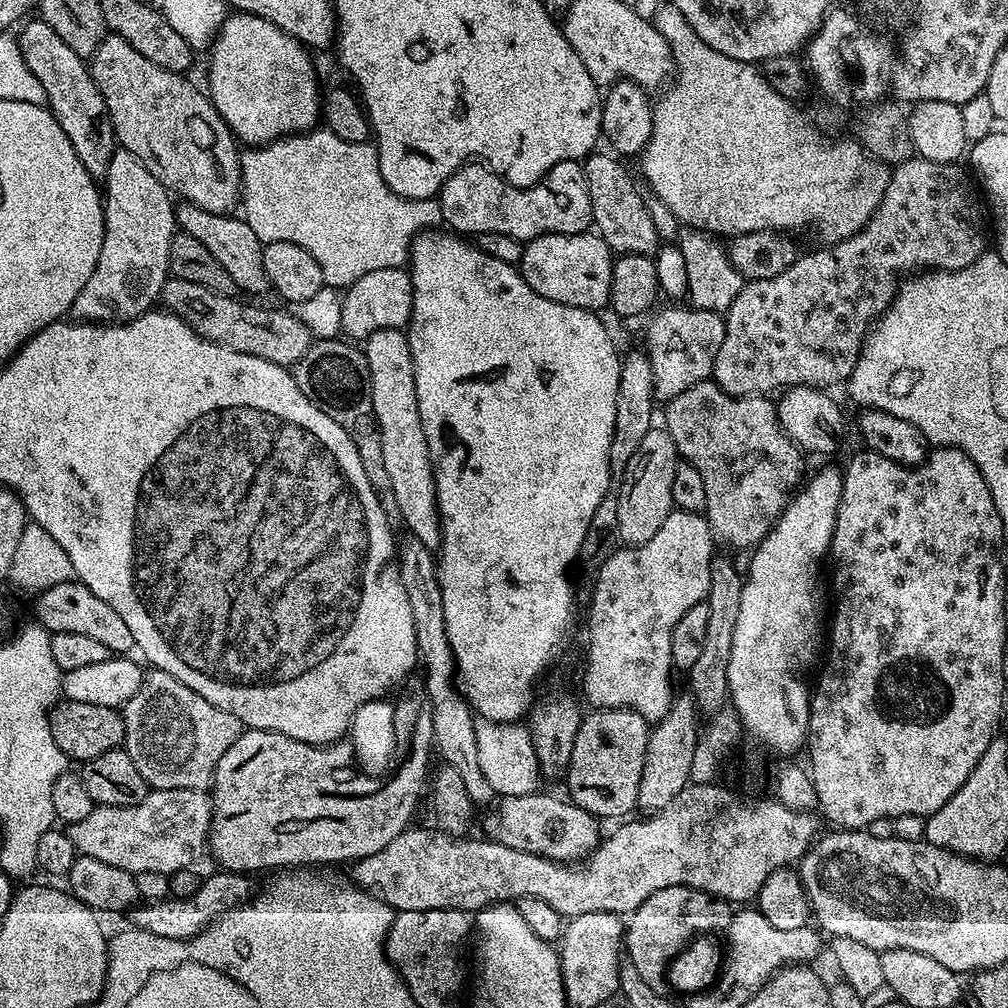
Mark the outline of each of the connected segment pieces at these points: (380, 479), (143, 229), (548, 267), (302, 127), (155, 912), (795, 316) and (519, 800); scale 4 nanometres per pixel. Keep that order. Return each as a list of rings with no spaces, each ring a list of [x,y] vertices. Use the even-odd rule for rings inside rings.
[[[344,338],[317,339],[304,357],[291,365],[290,371],[298,390],[302,390],[322,414],[334,418],[334,422],[350,434],[350,442],[354,442],[354,450],[358,450],[358,458],[362,458],[362,470],[366,470],[366,478],[382,506],[382,514],[386,514],[389,524],[396,526],[401,523],[400,511],[382,458],[382,434],[372,405],[372,387],[368,385],[368,363],[359,347],[351,348],[347,343],[351,344]]]
[[[121,147],[110,158],[108,172],[102,177],[102,199],[104,237],[98,266],[94,266],[94,274],[90,274],[86,286],[78,290],[71,315],[80,322],[123,324],[149,311],[170,279],[170,242],[178,231],[176,208],[163,182],[154,178],[134,154]]]
[[[589,230],[578,234],[546,234],[524,244],[524,253],[519,262],[520,276],[542,298],[550,298],[550,302],[562,302],[566,306],[600,310],[608,304],[610,294],[610,278],[614,253],[606,242],[595,231]]]
[[[237,11],[225,19],[208,54],[206,95],[241,145],[269,144],[271,140],[280,140],[283,136],[315,129],[321,123],[322,92],[320,96],[316,68],[308,57],[309,49],[295,36],[274,26],[274,22],[266,22],[266,18],[249,12]]]
[[[216,870],[213,876],[205,875],[201,882],[201,889],[188,898],[172,896],[167,900],[159,900],[153,904],[147,902],[131,909],[131,927],[140,928],[143,932],[158,934],[158,938],[178,938],[189,940],[206,930],[224,912],[245,903],[249,899],[247,875],[238,872]]]
[[[913,158],[895,165],[891,169],[888,185],[886,186],[886,194],[882,198],[882,202],[876,207],[875,214],[868,219],[861,232],[855,232],[853,236],[848,236],[845,240],[838,241],[837,244],[820,246],[817,252],[808,252],[805,256],[804,253],[797,255],[796,261],[786,270],[782,270],[782,274],[778,274],[774,278],[747,281],[739,294],[737,294],[737,297],[734,298],[732,304],[729,305],[727,311],[723,313],[724,337],[722,338],[722,346],[718,346],[718,358],[714,358],[711,374],[711,379],[715,380],[716,385],[727,396],[733,398],[757,394],[772,394],[775,388],[780,388],[779,390],[790,388],[819,388],[821,390],[828,390],[831,389],[831,384],[841,383],[840,385],[843,385],[852,375],[870,329],[875,325],[879,316],[891,306],[892,299],[897,294],[898,279],[896,280],[896,272],[908,272],[904,274],[912,274],[917,270],[953,272],[959,268],[972,268],[985,255],[984,216],[980,213],[981,197],[978,195],[978,192],[978,197],[976,197],[976,192],[972,189],[973,181],[970,179],[969,173],[967,171],[964,173],[960,167],[959,163],[943,164],[942,162],[930,162],[929,160],[919,158]]]
[[[537,790],[521,796],[505,796],[499,801],[493,816],[484,820],[484,828],[491,839],[522,850],[526,854],[544,856],[547,860],[579,862],[594,851],[602,839],[601,821],[582,810],[571,799],[559,800]]]

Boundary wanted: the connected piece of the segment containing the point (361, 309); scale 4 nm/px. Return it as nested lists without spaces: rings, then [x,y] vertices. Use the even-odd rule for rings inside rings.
[[[404,268],[370,270],[358,282],[349,284],[341,304],[341,329],[348,338],[367,338],[378,330],[403,329],[412,316],[412,277]]]

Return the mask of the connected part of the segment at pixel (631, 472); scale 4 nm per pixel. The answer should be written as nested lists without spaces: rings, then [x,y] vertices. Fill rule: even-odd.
[[[654,426],[642,438],[634,458],[626,466],[618,491],[618,530],[617,537],[625,545],[635,546],[650,542],[658,534],[658,526],[674,511],[672,491],[674,490],[674,470],[678,463],[678,453],[674,438],[660,426]]]

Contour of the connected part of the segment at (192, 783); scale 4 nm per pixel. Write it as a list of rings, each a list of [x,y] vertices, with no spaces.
[[[148,670],[135,694],[124,703],[124,751],[130,754],[138,774],[149,789],[207,789],[218,762],[240,736],[242,725],[234,714],[206,702],[178,678],[159,670]]]

